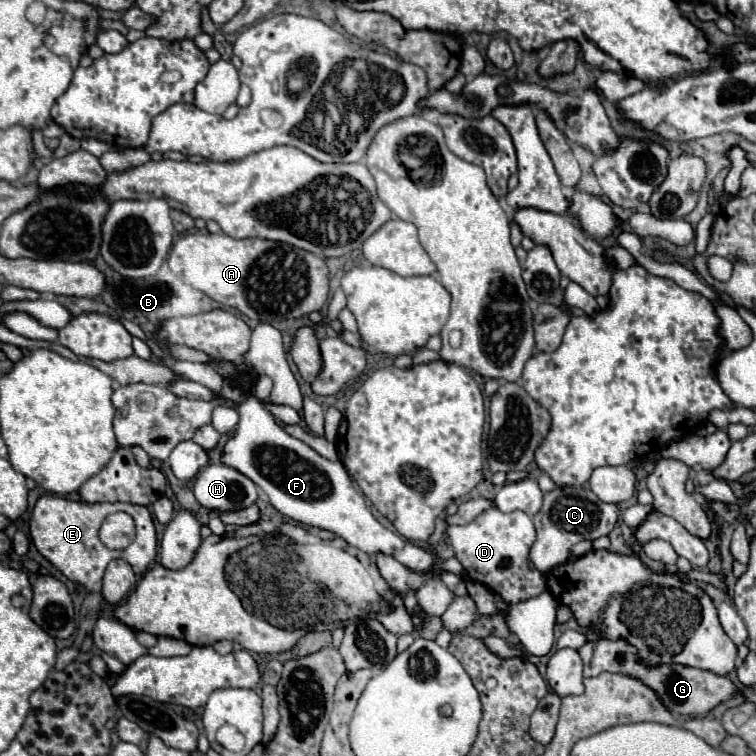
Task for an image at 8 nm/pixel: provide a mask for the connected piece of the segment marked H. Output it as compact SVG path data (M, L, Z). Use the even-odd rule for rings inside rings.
M208 464L196 476L194 494L206 510L230 512L252 506L258 488L250 478L226 464Z

